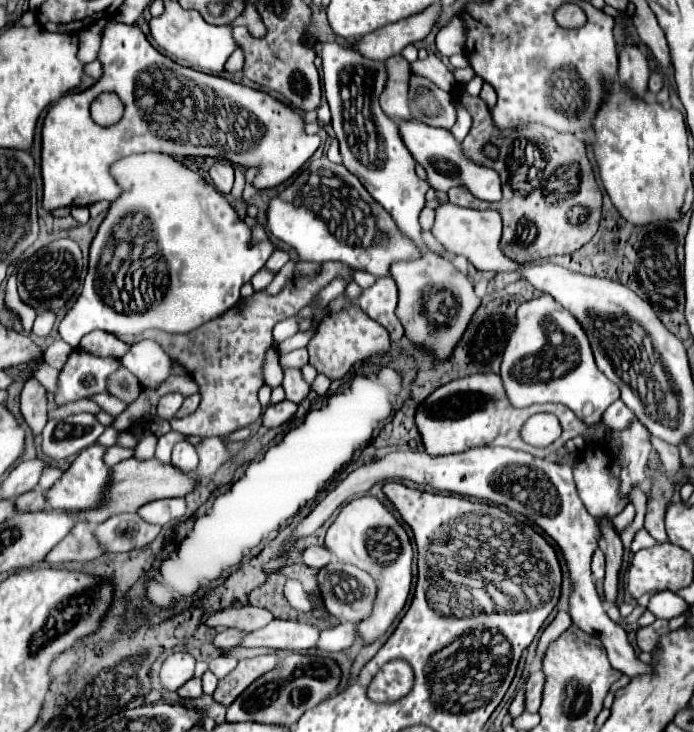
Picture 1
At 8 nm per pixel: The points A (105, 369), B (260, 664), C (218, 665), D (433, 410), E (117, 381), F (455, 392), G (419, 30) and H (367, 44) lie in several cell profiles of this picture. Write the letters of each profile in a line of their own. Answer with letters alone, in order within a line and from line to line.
A
B
C
D F
E
G H

